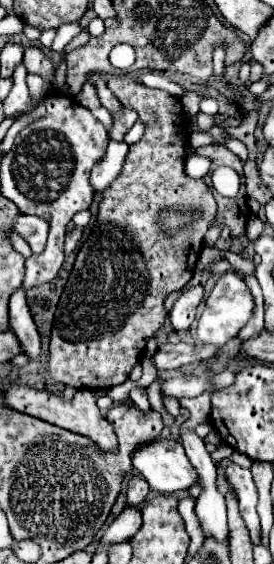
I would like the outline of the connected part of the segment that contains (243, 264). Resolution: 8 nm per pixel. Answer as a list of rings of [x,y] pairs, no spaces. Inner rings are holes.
[[[230,251],[224,252],[225,258],[230,262],[234,271],[239,271],[245,275],[255,274],[255,265],[251,260],[245,260],[240,255]]]

